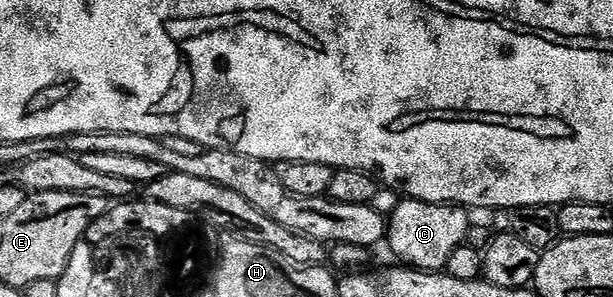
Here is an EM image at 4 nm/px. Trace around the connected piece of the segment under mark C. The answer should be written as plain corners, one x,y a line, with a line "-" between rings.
402,198
388,216
388,245
403,265
423,272
445,269
452,250
467,243
471,213
457,204
433,204
423,200

